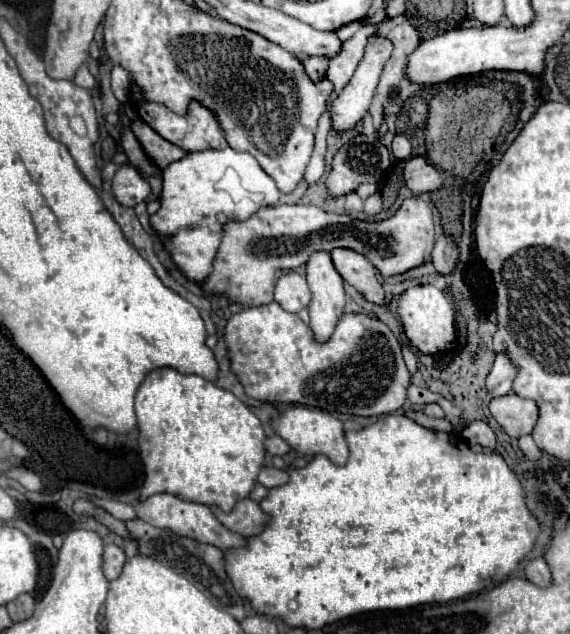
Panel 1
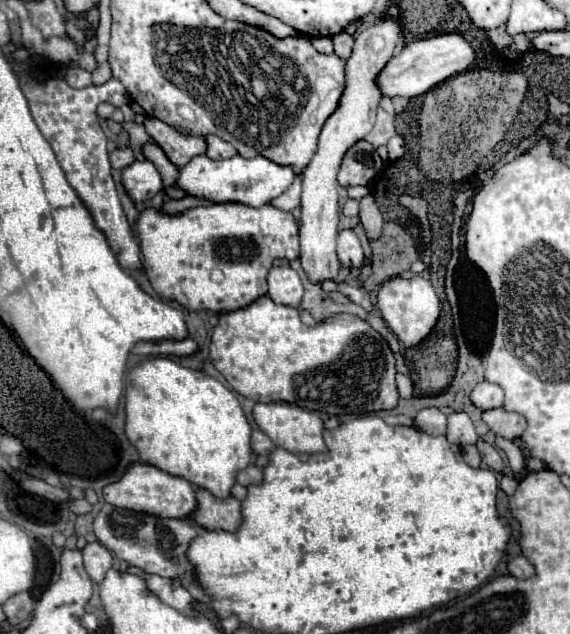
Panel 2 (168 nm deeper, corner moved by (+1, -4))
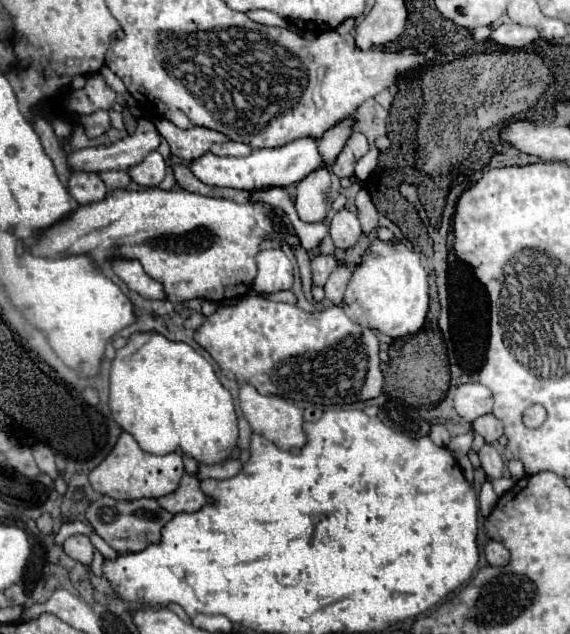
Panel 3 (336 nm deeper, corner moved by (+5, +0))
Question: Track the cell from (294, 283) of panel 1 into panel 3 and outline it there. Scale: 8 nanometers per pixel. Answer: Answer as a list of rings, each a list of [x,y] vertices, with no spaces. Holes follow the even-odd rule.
[[[266,249],[256,255],[258,275],[252,289],[258,293],[278,293],[292,289],[294,267],[282,249]]]

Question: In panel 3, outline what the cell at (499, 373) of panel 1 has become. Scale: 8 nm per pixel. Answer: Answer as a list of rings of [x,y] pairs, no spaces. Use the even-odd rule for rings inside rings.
[[[466,383],[456,389],[454,407],[466,419],[474,421],[486,413],[492,413],[492,393],[480,383]]]

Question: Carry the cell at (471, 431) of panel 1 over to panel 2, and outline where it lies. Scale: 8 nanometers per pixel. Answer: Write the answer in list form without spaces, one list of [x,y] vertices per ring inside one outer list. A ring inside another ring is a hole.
[[[482,439],[476,443],[476,447],[478,447],[478,451],[480,451],[482,463],[484,463],[488,469],[492,469],[492,471],[502,473],[502,469],[504,469],[504,461],[502,461],[498,449],[492,447],[492,445],[488,445],[488,443],[484,443]]]

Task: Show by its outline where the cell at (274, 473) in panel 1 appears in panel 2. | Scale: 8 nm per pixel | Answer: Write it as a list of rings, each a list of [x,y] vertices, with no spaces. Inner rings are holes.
[[[248,465],[246,469],[238,471],[238,475],[236,475],[236,483],[240,483],[240,485],[256,485],[260,481],[262,481],[262,469],[256,465]]]

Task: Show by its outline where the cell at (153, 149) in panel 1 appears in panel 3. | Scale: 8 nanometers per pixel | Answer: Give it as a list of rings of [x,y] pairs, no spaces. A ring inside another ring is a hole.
[[[166,119],[156,121],[156,129],[168,141],[172,155],[176,155],[184,161],[192,161],[192,159],[202,157],[210,149],[212,143],[228,141],[228,137],[218,131],[212,131],[206,127],[190,127],[184,131]]]

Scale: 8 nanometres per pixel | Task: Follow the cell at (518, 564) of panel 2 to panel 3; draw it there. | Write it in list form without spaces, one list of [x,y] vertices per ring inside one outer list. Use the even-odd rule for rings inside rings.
[[[490,541],[484,547],[484,553],[486,553],[486,559],[492,567],[506,567],[510,563],[510,551],[498,541]]]

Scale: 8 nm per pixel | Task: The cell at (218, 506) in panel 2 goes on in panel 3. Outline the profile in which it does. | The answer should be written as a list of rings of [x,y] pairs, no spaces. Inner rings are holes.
[[[184,475],[180,487],[174,493],[170,493],[170,495],[160,497],[158,503],[166,511],[170,511],[172,515],[178,515],[178,513],[194,513],[194,511],[202,509],[204,505],[212,503],[212,499],[206,493],[202,493],[198,477]]]

